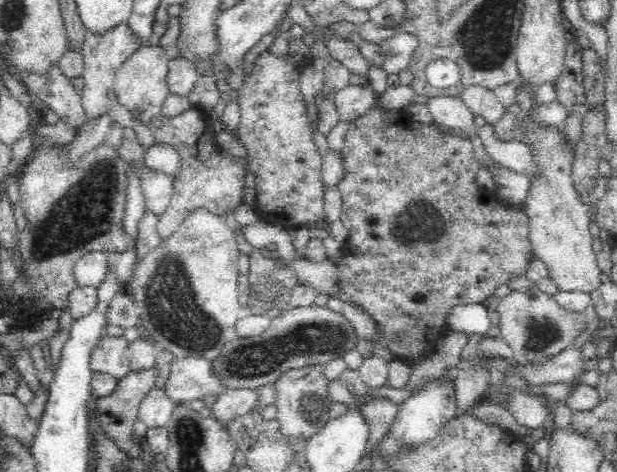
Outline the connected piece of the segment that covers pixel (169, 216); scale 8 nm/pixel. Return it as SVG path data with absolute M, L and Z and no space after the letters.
M190 107L172 119L160 114L149 123L149 128L158 143L176 147L180 154L181 173L173 179L174 193L168 209L158 216L156 233L158 239L166 241L186 219L193 209L203 207L217 216L232 213L241 200L244 186L244 159L224 158L215 145L215 136L211 130L210 117L205 116L195 107Z

